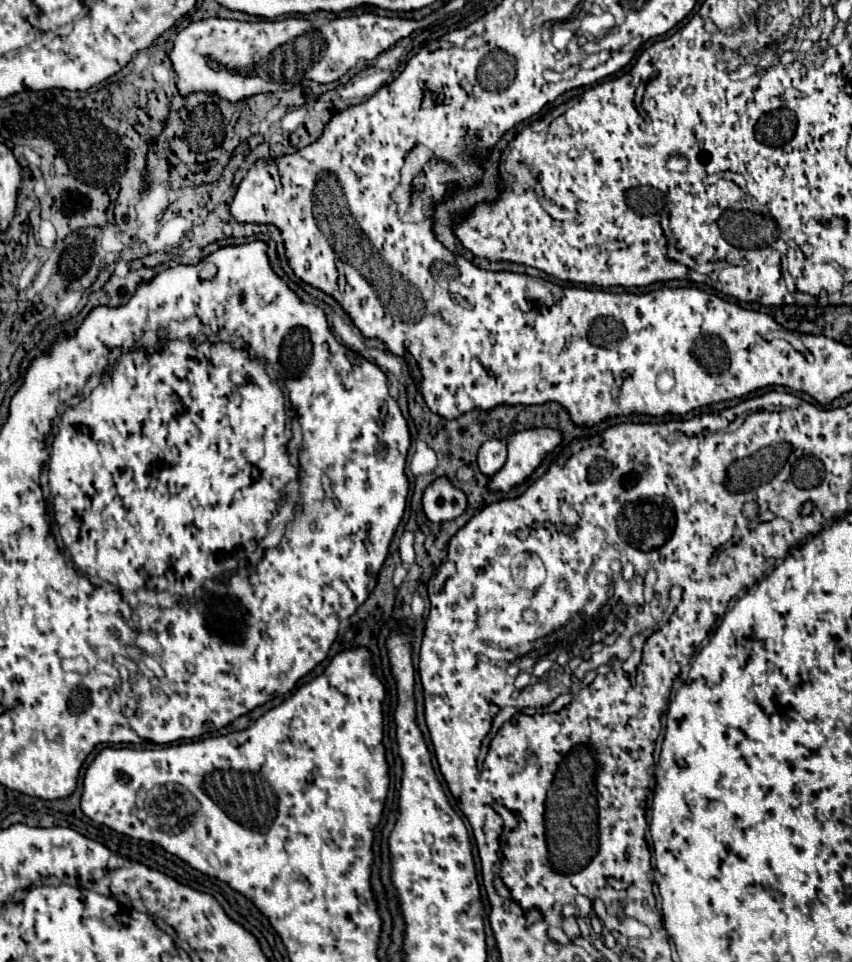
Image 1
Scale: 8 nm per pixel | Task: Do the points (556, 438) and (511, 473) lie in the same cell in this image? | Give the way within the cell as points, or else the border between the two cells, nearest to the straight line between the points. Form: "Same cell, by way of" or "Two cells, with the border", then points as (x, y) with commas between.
Same cell, by way of (530, 442), (509, 466)

